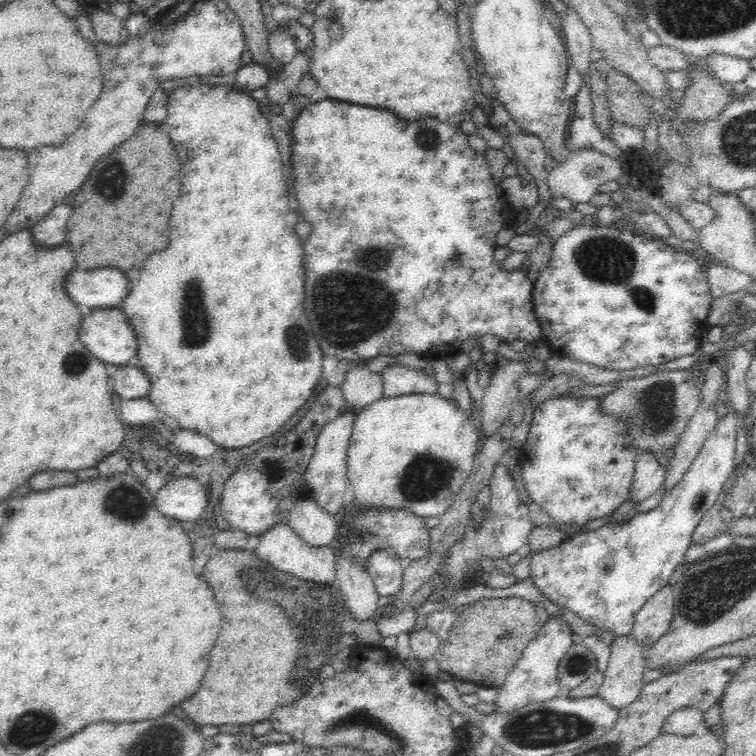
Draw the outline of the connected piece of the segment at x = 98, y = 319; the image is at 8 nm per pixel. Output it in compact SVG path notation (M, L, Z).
M121 307L95 308L81 320L78 338L102 362L117 366L132 364L137 356L137 340L133 327Z

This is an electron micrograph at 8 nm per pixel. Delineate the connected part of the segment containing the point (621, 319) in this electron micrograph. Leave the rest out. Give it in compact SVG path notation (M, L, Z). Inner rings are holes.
M577 224L554 240L550 262L542 267L538 278L535 278L533 282L532 298L535 315L540 321L542 338L554 355L561 355L608 370L625 371L638 367L656 366L686 356L686 354L696 354L705 334L707 314L713 301L709 290L706 275L691 253L673 249L672 246L666 246L660 239L647 238L634 231L616 227L614 224L609 226Z

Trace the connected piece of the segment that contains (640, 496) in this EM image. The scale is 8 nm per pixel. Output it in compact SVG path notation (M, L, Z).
M642 451L635 462L634 478L630 486L630 498L628 500L639 504L648 496L652 496L664 482L664 468L658 462L659 454L652 451Z

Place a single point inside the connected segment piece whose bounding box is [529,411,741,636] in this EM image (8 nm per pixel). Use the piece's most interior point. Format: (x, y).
(605, 576)

